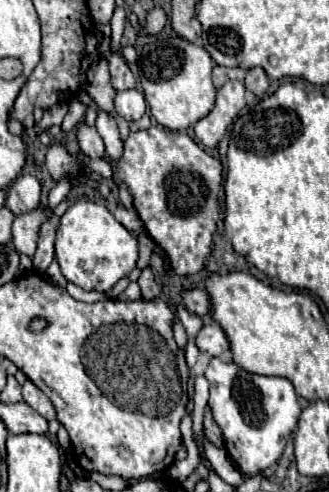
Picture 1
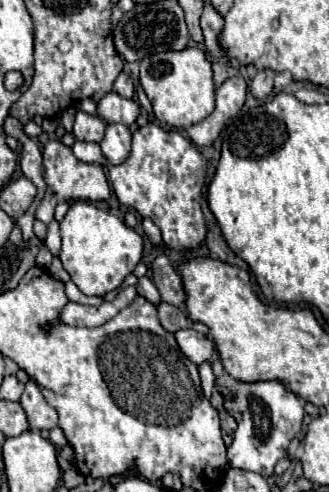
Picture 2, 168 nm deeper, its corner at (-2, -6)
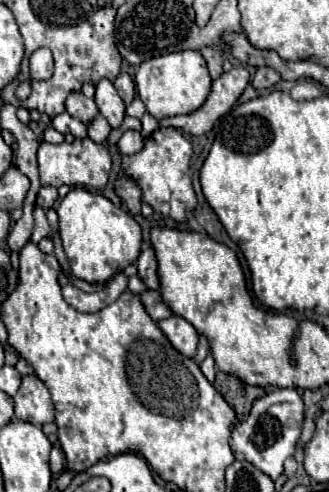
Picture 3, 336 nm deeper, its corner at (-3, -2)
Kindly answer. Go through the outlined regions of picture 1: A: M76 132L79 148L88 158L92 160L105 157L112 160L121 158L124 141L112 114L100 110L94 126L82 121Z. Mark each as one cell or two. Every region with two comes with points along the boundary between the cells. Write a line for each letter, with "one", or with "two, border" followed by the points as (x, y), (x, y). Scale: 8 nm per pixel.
A: two, border (94, 124), (96, 132), (104, 143), (106, 156)

